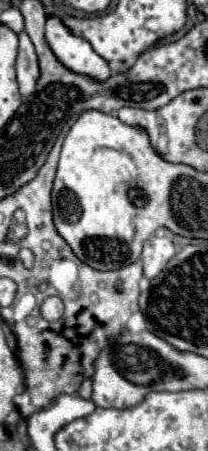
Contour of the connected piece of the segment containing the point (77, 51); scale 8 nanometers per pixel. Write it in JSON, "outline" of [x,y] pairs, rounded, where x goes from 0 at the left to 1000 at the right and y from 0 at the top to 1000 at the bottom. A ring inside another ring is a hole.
{"outline":[[[245,35],[226,44],[226,98],[245,102],[255,120],[293,133],[293,142],[313,142],[332,155],[447,169],[457,177],[524,173],[534,155],[505,142],[505,133],[486,133],[486,124],[457,120],[418,89],[351,80],[274,35]]]}

